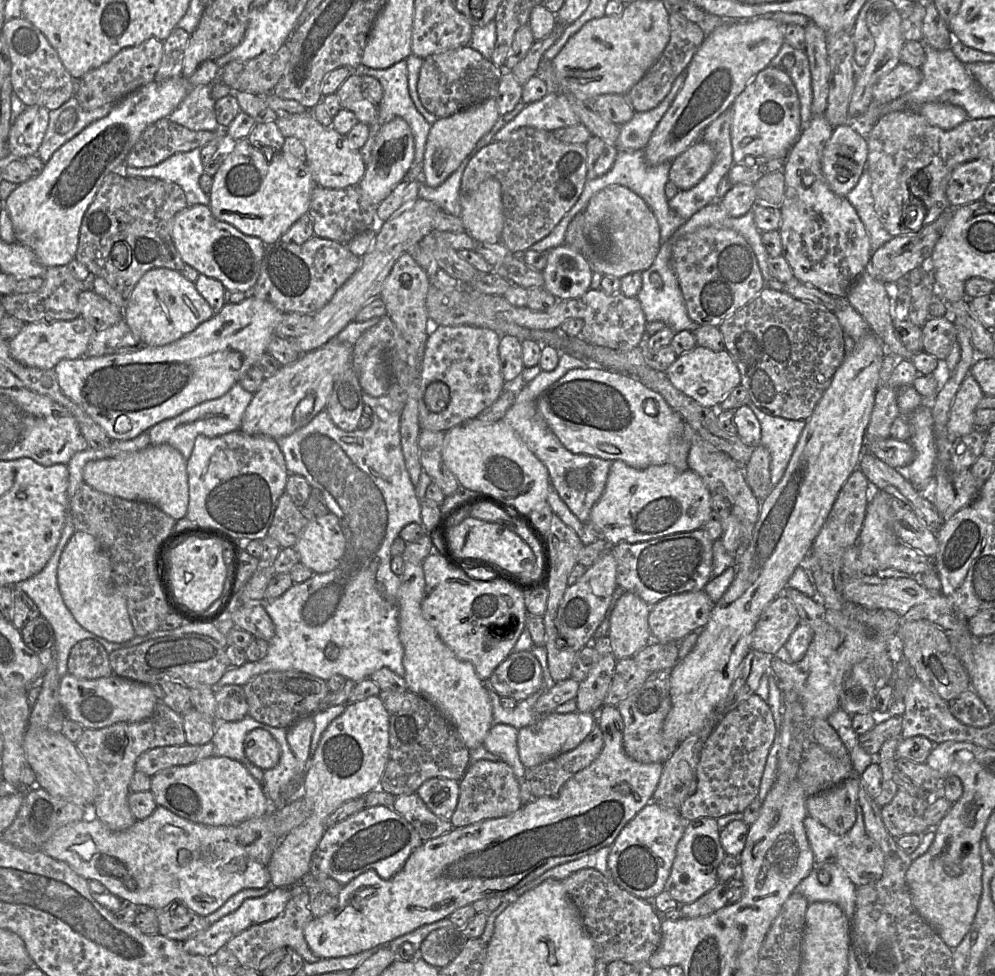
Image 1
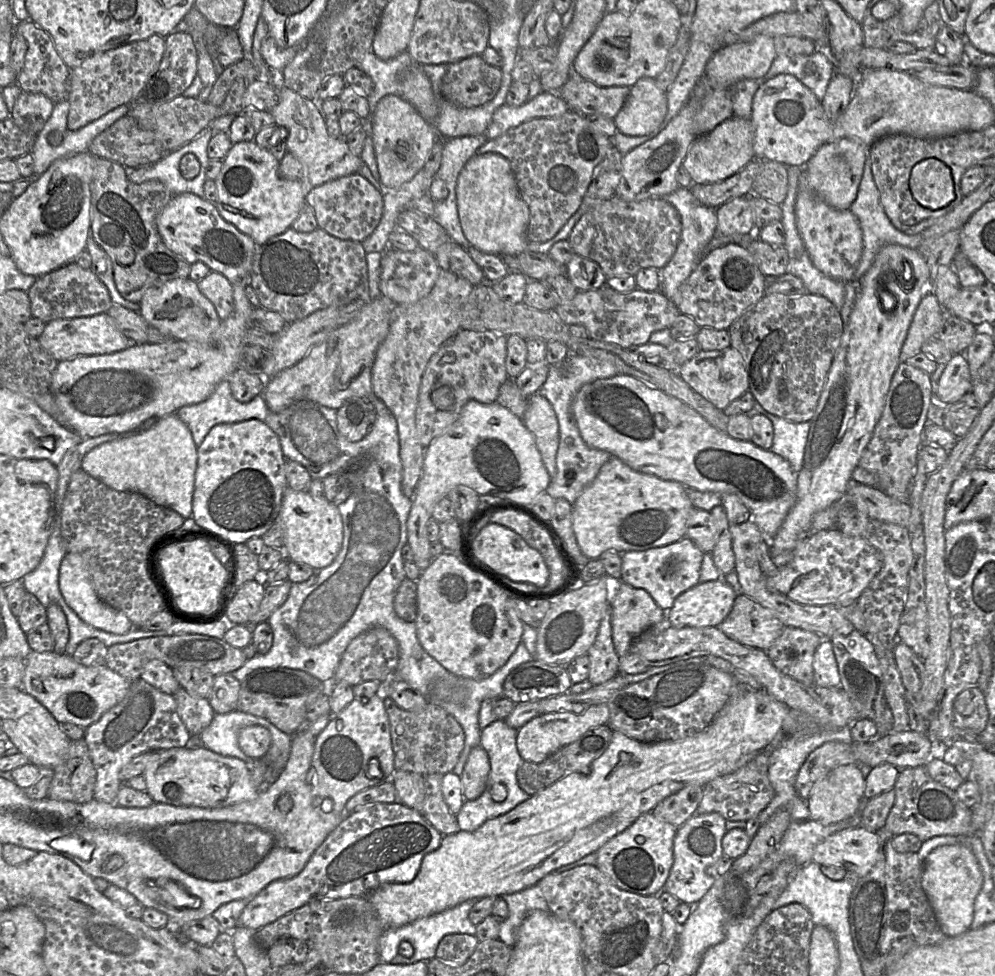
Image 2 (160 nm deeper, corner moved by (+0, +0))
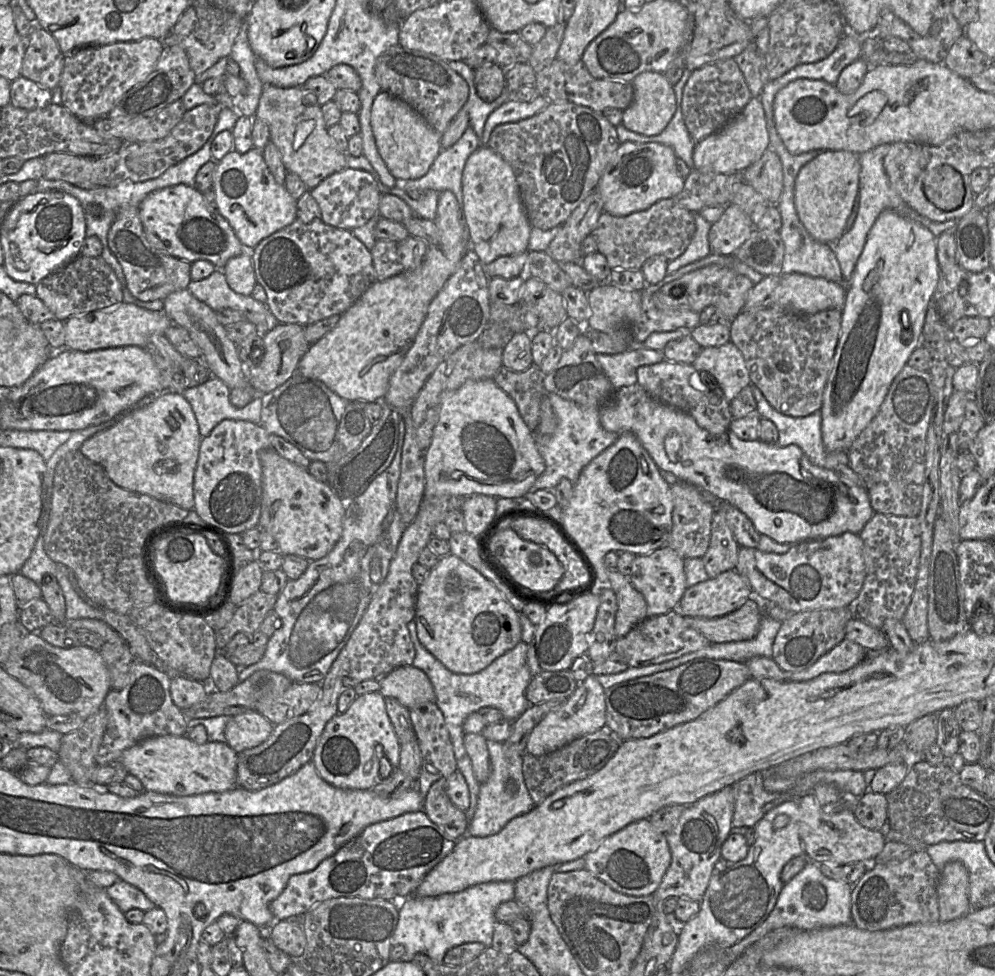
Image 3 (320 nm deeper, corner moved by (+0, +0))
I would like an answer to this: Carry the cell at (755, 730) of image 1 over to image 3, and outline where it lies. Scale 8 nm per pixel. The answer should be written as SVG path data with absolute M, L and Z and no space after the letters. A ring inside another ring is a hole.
M756 772L748 775L731 786L735 799L734 813L732 818L733 827L755 827L757 823L765 816L765 814L776 806L788 800L798 800L792 798L788 792L768 792L764 789L763 783L764 773Z

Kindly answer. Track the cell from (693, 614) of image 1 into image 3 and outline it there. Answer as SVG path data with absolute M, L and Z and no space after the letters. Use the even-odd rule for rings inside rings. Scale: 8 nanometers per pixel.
M736 569L688 587L677 609L685 617L716 618L739 608L753 589Z

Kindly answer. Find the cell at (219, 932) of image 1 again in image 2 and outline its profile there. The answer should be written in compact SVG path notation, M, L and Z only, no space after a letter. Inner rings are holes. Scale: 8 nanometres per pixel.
M401 802L366 805L347 814L300 873L271 882L249 900L237 925L259 930L312 900L367 897L383 884L409 883L416 877L424 856L436 850L442 839L443 835L422 813ZM321 886L328 886L326 895L320 893Z

